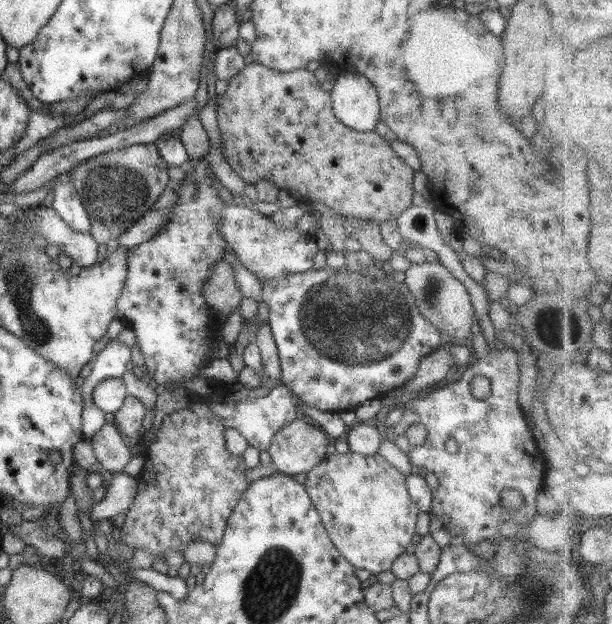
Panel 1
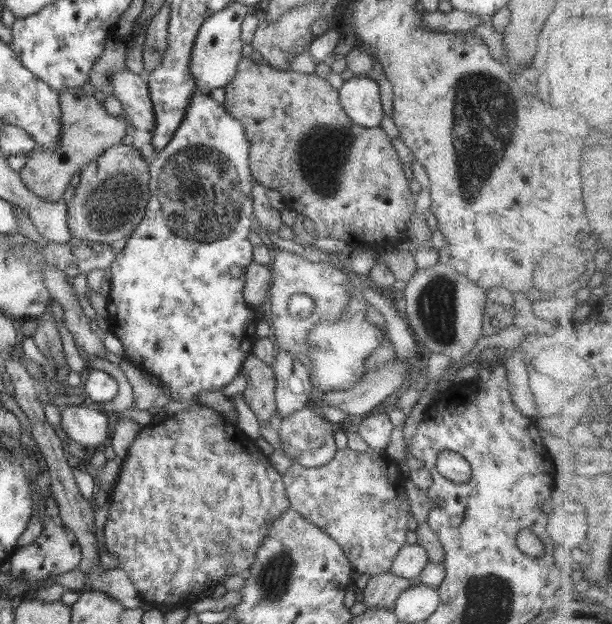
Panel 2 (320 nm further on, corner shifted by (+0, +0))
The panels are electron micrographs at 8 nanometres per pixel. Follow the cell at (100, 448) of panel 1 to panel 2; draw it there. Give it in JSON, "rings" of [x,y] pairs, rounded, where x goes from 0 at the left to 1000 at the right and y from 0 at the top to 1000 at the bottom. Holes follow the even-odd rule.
{"rings":[[[147,646],[109,651],[96,659],[98,684],[136,718],[165,720],[175,702],[175,668]]]}

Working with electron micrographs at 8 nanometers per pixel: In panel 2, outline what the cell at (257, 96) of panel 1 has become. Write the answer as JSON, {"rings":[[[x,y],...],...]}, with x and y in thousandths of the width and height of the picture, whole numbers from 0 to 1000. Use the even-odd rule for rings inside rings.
{"rings":[[[395,93],[387,103],[384,123],[366,138],[366,175],[371,183],[376,183],[384,192],[394,197],[400,220],[404,221],[405,261],[407,272],[417,290],[423,292],[433,303],[448,301],[459,311],[461,325],[469,335],[480,335],[482,340],[492,343],[493,348],[505,348],[515,369],[526,381],[538,381],[547,386],[556,386],[564,393],[575,393],[578,388],[626,386],[639,388],[639,391],[652,391],[658,385],[667,385],[663,377],[663,362],[673,340],[678,337],[680,313],[672,309],[668,295],[662,279],[655,271],[652,253],[642,239],[637,221],[623,208],[623,205],[593,205],[575,192],[560,179],[554,167],[552,146],[544,143],[538,133],[510,119],[489,119],[485,115],[454,114],[433,103],[417,103],[407,93]]]}

